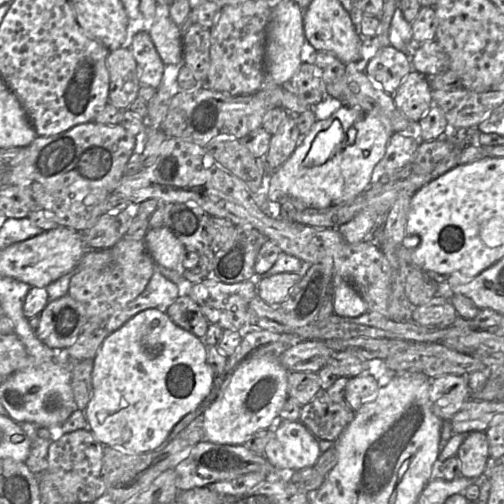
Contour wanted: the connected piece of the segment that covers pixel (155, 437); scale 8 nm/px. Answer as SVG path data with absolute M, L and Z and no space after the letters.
M156 308L146 309L110 333L94 358L92 397L84 410L87 429L104 446L127 455L154 451L166 441L183 417L202 404L214 381L204 340L176 325L167 313Z

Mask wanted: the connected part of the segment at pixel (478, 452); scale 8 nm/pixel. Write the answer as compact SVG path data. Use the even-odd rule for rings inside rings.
M472 431L461 443L457 455L461 463L461 474L466 478L483 475L489 458L489 444L485 431Z

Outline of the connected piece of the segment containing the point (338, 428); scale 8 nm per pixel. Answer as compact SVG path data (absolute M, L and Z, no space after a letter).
M326 391L319 393L308 403L302 406L299 421L317 438L335 442L347 426L352 422L355 411L344 400L334 402Z

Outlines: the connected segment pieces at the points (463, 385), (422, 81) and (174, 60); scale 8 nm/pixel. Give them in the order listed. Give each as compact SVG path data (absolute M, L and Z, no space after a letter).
M442 375L430 380L429 397L432 411L444 420L450 420L464 403L471 399L466 376Z
M412 69L393 94L397 108L410 120L419 121L433 105L427 76Z
M167 13L156 15L149 31L151 40L165 65L183 63L183 37Z

